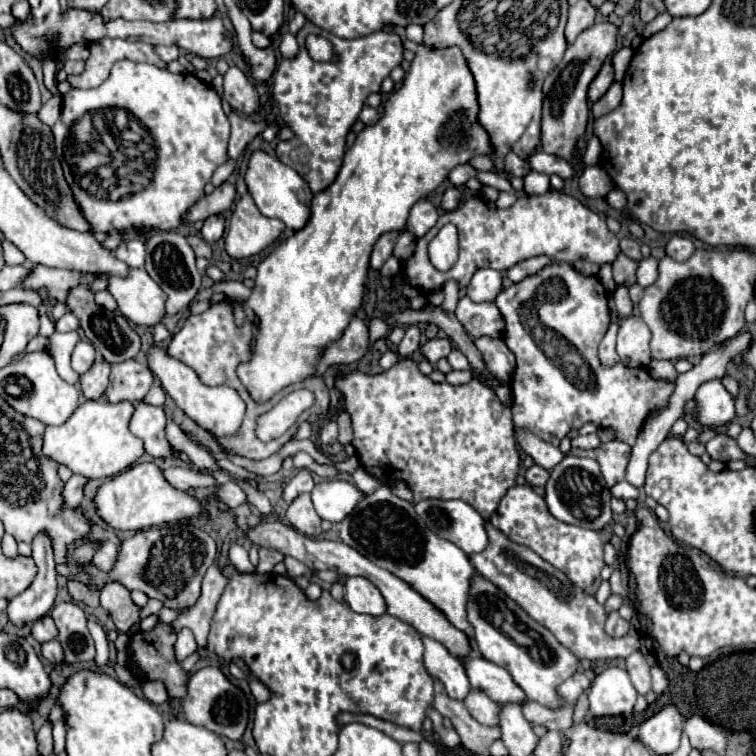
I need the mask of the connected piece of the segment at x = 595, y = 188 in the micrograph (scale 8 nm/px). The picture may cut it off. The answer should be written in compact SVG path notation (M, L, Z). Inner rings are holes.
M588 166L580 176L580 192L586 198L604 198L612 188L612 180L600 166Z

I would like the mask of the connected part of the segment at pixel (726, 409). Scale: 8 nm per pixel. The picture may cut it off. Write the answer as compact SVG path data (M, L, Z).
M710 380L702 384L694 400L696 400L696 422L704 428L722 428L736 418L734 400L720 380Z

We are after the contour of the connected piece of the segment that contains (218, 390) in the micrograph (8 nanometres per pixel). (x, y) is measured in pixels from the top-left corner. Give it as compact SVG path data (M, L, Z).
M154 346L148 354L148 362L150 362L150 370L160 378L162 388L166 390L166 394L204 430L208 430L212 436L222 438L222 436L234 436L240 430L240 424L244 420L244 402L242 398L236 394L234 388L230 386L206 386L200 382L200 378L196 376L196 372L192 368L188 368L186 364L178 362L176 358L170 358L166 354L166 350Z

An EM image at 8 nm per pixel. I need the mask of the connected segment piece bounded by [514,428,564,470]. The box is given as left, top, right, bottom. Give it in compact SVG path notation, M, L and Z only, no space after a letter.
M514 428L514 438L516 438L518 446L544 470L552 470L564 458L560 448L540 440L536 434L532 434L524 428Z

